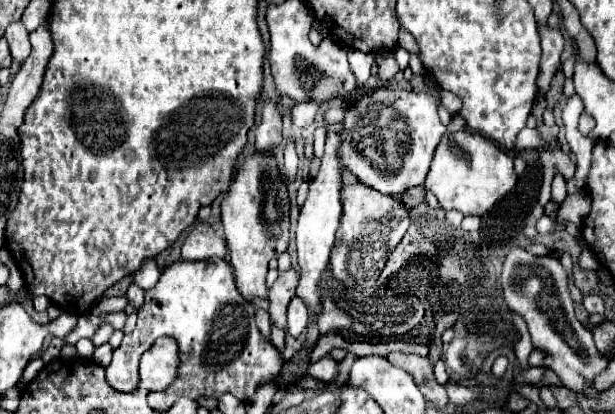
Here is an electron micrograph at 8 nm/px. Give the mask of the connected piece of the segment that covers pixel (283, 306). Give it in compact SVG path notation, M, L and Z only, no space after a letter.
M289 270L289 272L283 272L279 274L279 278L275 280L275 284L271 286L269 290L269 314L271 314L271 322L285 330L287 326L287 306L291 302L291 298L295 296L295 288L297 288L297 282L299 282L299 276L295 270Z

